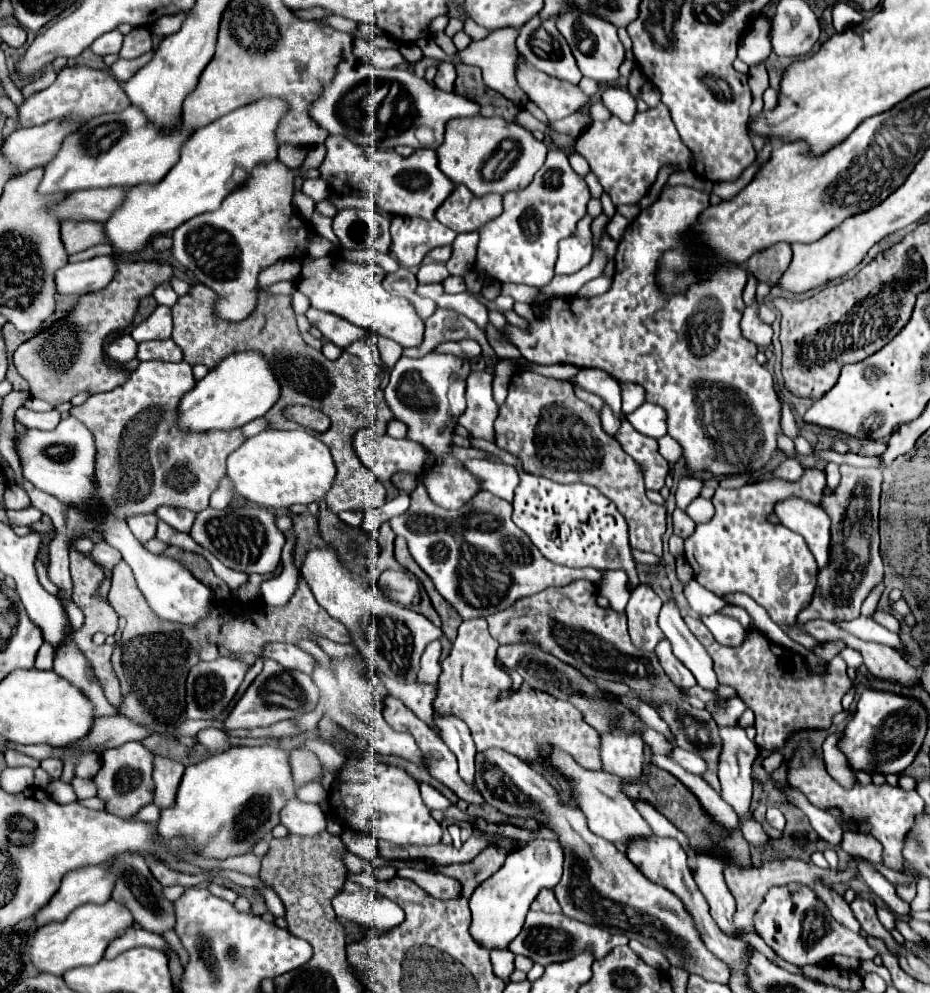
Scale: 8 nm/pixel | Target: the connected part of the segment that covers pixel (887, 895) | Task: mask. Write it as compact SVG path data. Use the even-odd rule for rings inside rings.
M861 860L859 864L859 872L861 872L861 878L867 882L867 886L891 908L891 912L895 912L899 918L905 918L909 920L909 914L911 914L911 908L909 903L903 902L897 894L895 894L895 886L889 884L879 872L875 872L865 860Z

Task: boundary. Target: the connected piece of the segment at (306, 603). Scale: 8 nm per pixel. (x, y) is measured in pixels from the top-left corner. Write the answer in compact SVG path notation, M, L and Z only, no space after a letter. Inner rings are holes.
M121 560L113 568L111 580L113 582L109 590L109 602L117 614L127 618L121 642L117 642L113 654L113 668L125 696L119 712L135 718L135 722L151 726L157 734L165 734L185 720L185 678L187 672L199 662L199 652L203 650L203 646L213 644L235 654L251 652L255 656L261 656L267 642L295 644L299 640L313 640L319 636L339 644L351 642L347 628L341 622L335 622L315 602L311 588L307 586L303 576L299 576L297 590L285 606L271 608L261 602L243 606L243 602L231 598L229 604L215 602L213 606L209 606L207 616L193 626L183 626L157 618L149 608L145 596L141 594L127 562Z

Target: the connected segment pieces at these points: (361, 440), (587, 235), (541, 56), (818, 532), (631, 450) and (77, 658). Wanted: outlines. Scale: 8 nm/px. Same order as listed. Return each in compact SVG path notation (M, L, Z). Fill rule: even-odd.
M367 426L353 436L353 450L359 460L381 480L389 482L395 472L407 470L423 470L431 458L415 446L415 442L391 438L375 430L375 426Z
M585 216L577 232L571 238L559 242L559 260L555 264L555 274L575 274L591 262L593 240L591 240L591 216Z
M535 16L521 26L517 36L517 52L523 54L527 64L545 74L563 78L571 84L579 84L581 80L571 48L555 28L553 18L543 20L541 16Z
M791 496L775 506L775 514L779 516L783 526L805 538L817 564L823 566L823 562L827 562L827 542L831 526L825 510L805 498Z
M627 420L621 422L615 434L623 450L641 466L645 488L661 490L665 486L665 476L669 472L669 462L657 452L657 440L639 434Z
M69 626L69 632L67 632L67 642L63 642L57 652L55 652L55 664L53 664L53 670L75 682L75 686L79 686L93 702L95 702L95 714L97 716L103 716L103 714L115 714L115 706L111 706L103 694L103 688L101 688L101 682L97 680L95 672L93 672L93 666L89 664L89 660L83 656L83 652L77 648L77 644L73 642L71 638L73 634L73 628Z

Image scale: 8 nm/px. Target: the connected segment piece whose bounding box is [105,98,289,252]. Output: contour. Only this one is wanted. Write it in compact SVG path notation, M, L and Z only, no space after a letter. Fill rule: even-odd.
M261 98L257 102L251 102L239 110L233 110L231 114L199 128L193 134L193 138L189 138L187 144L181 148L179 162L167 172L167 176L161 182L139 184L127 192L123 206L119 210L115 210L115 214L105 224L109 244L117 246L117 250L121 250L121 252L139 252L151 238L175 230L179 224L191 220L193 216L217 210L221 206L223 198L229 196L235 188L239 188L249 178L251 170L257 164L277 160L279 144L277 144L275 132L277 132L281 118L287 114L287 110L289 110L289 104L281 98Z

